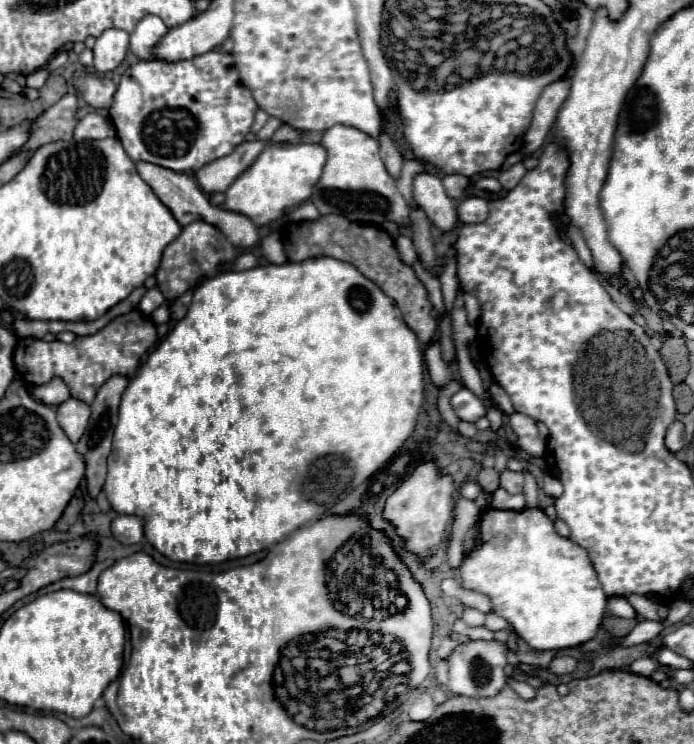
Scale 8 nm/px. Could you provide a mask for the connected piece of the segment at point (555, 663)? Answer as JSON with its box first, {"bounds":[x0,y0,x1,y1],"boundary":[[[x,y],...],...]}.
{"bounds":[549,655,577,675],"boundary":[[[559,655],[551,661],[549,665],[549,671],[551,673],[557,673],[557,675],[567,675],[567,673],[573,673],[577,667],[577,659],[571,657],[571,655]]]}

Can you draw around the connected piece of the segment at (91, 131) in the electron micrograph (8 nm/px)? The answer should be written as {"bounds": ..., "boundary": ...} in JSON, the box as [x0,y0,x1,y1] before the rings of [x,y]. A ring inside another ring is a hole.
{"bounds":[73,113,115,141],"boundary":[[[89,113],[83,119],[79,119],[73,139],[75,141],[85,141],[85,139],[107,139],[113,137],[115,129],[107,117],[101,117],[97,113]]]}

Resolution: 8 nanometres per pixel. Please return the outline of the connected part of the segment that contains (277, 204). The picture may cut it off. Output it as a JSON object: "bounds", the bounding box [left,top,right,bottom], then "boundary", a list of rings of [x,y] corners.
{"bounds":[225,141,325,227],"boundary":[[[267,141],[259,157],[225,191],[225,209],[247,215],[249,219],[253,219],[253,223],[257,223],[257,227],[267,227],[283,217],[283,213],[309,199],[323,171],[325,159],[325,149],[319,143],[279,145]]]}

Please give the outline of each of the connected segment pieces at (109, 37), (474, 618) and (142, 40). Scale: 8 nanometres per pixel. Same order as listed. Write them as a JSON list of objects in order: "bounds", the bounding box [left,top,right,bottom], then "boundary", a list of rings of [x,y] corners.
[{"bounds":[93,29,129,73],"boundary":[[[107,29],[101,37],[97,37],[97,43],[93,47],[95,55],[93,65],[99,73],[115,71],[123,63],[127,51],[129,51],[129,33],[121,29]]]},{"bounds":[463,607,485,627],"boundary":[[[467,607],[465,613],[463,613],[463,621],[465,621],[467,625],[471,625],[471,627],[477,627],[477,625],[483,625],[485,615],[479,613],[479,611],[475,611],[475,609],[471,609],[471,607]]]},{"bounds":[131,15,167,59],"boundary":[[[145,15],[135,31],[131,33],[131,51],[139,57],[139,59],[149,59],[151,47],[157,43],[159,37],[163,37],[167,33],[165,23],[157,17],[157,15]]]}]

